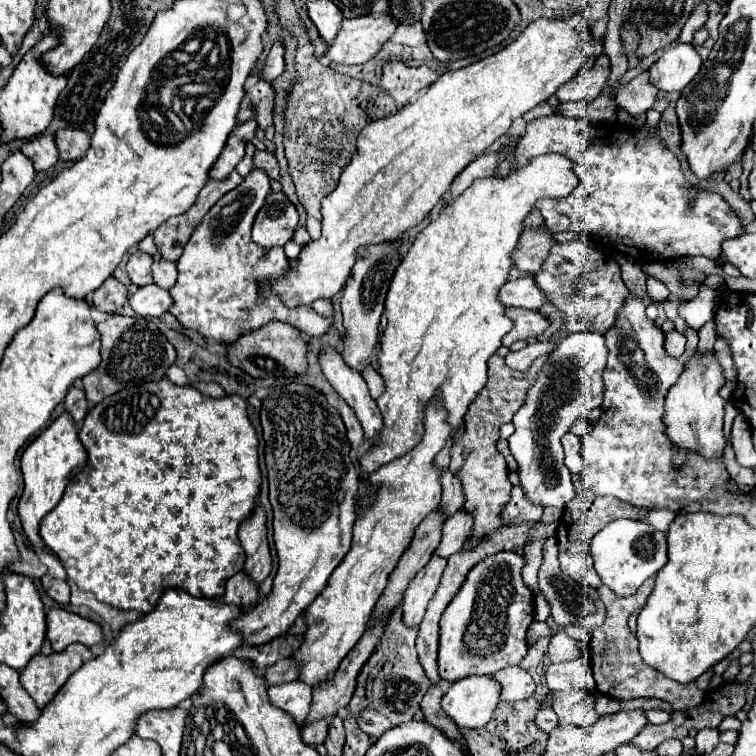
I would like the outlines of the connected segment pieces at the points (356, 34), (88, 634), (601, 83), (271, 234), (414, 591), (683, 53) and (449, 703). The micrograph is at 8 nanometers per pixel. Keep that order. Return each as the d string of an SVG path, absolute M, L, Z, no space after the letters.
M390 15L344 19L336 39L328 45L324 59L340 65L362 65L372 59L396 31Z
M50 609L46 615L48 621L48 641L56 653L62 653L72 643L82 645L100 645L104 641L102 627L86 617L70 613L66 609Z
M602 53L592 65L586 65L584 71L580 71L572 81L568 81L560 91L558 99L564 101L580 101L580 99L596 99L604 87L608 85L610 77L610 59L606 53Z
M270 193L266 197L266 203L262 205L262 209L258 211L258 215L254 219L252 241L266 247L266 249L270 249L274 245L284 245L286 241L290 241L294 237L296 227L298 227L298 211L292 205L292 201L284 193Z
M432 555L428 565L420 569L412 579L402 599L402 619L406 627L418 627L422 623L426 605L432 599L434 591L438 589L444 567L446 567L446 559Z
M676 43L648 69L650 83L660 91L680 91L700 71L702 59L690 43Z
M474 675L450 685L442 709L460 727L484 727L500 701L500 685L492 675Z

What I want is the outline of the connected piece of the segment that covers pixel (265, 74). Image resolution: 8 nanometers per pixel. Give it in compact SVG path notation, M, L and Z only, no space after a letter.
M278 41L278 43L272 45L270 55L268 55L268 59L266 59L266 65L264 65L264 69L262 69L262 79L272 81L272 79L276 79L278 75L282 75L282 71L284 71L284 53L286 53L284 43Z

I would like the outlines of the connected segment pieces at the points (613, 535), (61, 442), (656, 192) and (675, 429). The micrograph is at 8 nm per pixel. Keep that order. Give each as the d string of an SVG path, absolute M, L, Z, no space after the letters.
M618 519L608 523L596 537L592 539L592 557L596 573L602 583L608 585L618 595L634 595L636 589L652 575L656 575L668 559L666 533L656 531L646 521L636 519Z
M64 411L22 453L20 469L22 469L22 477L24 477L24 493L22 493L20 503L18 503L18 515L22 519L24 533L28 535L32 545L42 545L44 547L44 543L42 543L42 539L38 535L38 525L40 525L42 517L46 513L50 513L58 505L66 485L84 469L84 465L88 461L86 449L78 439L80 437L78 437L76 423L70 417L70 413Z
M548 115L528 123L526 135L518 143L518 165L526 165L530 157L544 153L562 153L574 161L578 177L576 189L564 199L542 199L536 203L550 231L576 231L588 239L608 245L624 255L630 255L642 263L668 261L678 257L702 255L718 259L720 245L726 239L734 239L742 233L742 223L732 207L718 195L696 187L686 187L680 163L672 151L668 151L658 135L646 139L642 129L628 129L626 125L590 125L584 119L570 119L564 115Z
M714 351L694 353L676 385L666 395L664 405L664 425L668 429L670 441L676 445L674 465L680 467L684 463L684 451L698 451L704 457L720 455L724 451L724 435L722 435L722 417L724 417L724 399L718 395L726 385L724 369L716 359Z

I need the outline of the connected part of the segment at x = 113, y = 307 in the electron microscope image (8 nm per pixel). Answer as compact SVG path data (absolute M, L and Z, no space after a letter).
M108 277L104 285L94 291L92 301L94 301L94 307L102 313L116 313L128 301L128 291L120 281L116 281L114 277Z

